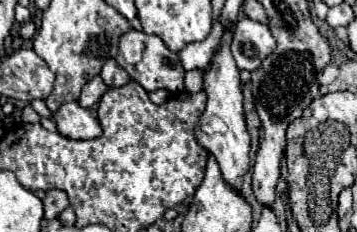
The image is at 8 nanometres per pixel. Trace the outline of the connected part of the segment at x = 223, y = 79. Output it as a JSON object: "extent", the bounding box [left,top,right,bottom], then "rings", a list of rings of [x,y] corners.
{"extent":[195,31,251,189],"rings":[[[233,31],[223,33],[221,39],[221,49],[219,53],[213,57],[209,71],[203,75],[203,83],[205,83],[205,93],[207,93],[207,109],[203,111],[199,125],[195,127],[195,137],[197,143],[217,159],[221,175],[225,179],[225,183],[237,189],[237,179],[241,175],[245,175],[251,167],[251,159],[249,159],[249,133],[245,127],[245,113],[243,113],[243,93],[241,93],[241,81],[239,81],[239,69],[235,65],[235,59],[229,51],[229,43],[231,43]]]}

